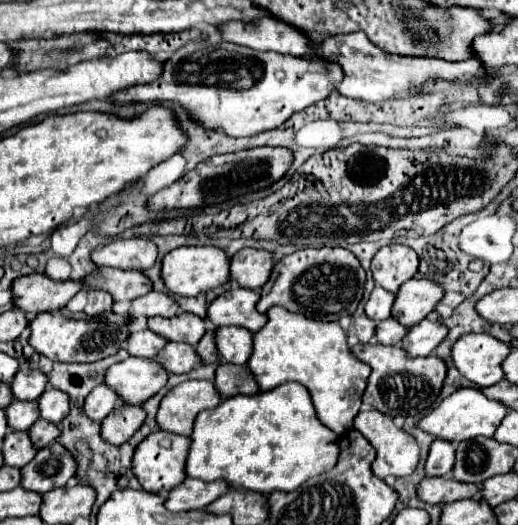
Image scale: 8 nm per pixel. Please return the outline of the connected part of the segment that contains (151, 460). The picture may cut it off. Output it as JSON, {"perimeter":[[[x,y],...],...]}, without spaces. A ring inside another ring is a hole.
{"perimeter":[[[154,430],[150,436],[146,436],[132,456],[132,472],[142,484],[146,492],[164,494],[166,490],[172,490],[186,478],[186,454],[190,448],[190,438],[178,438],[178,434],[166,434],[164,430]]]}

